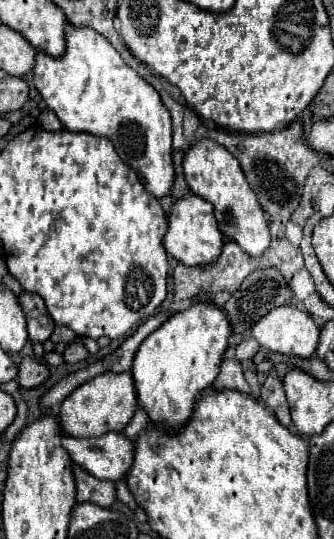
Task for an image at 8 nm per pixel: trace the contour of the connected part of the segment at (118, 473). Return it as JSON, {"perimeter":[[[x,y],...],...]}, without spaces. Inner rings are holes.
{"perimeter":[[[106,432],[94,438],[64,436],[62,446],[74,464],[100,480],[122,480],[134,456],[132,440],[116,432]]]}

